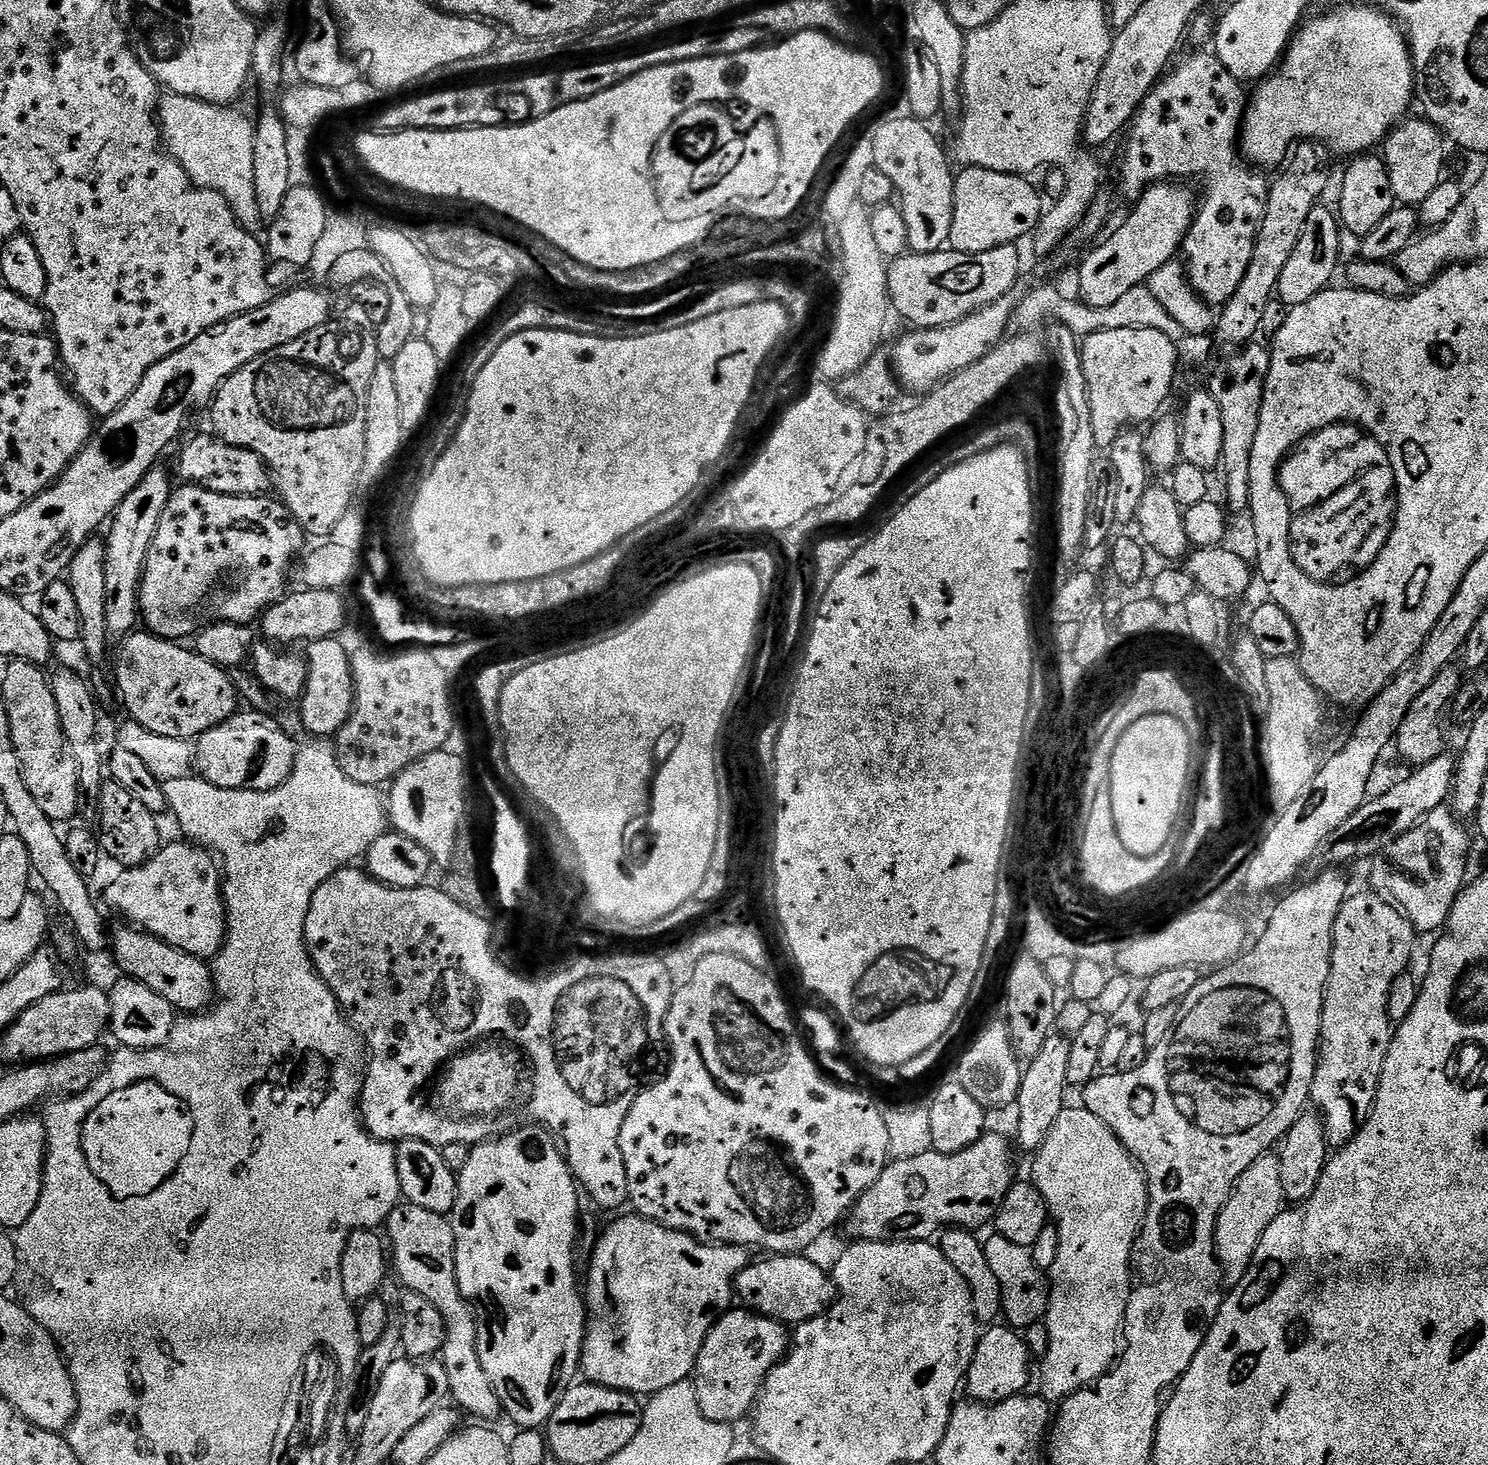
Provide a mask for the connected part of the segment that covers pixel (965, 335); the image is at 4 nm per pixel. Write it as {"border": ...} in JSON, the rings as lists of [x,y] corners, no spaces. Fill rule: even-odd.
{"border":[[[1012,294],[1003,296],[998,302],[994,302],[990,306],[986,306],[982,310],[978,310],[974,314],[970,314],[966,318],[962,318],[945,328],[921,328],[909,331],[909,336],[901,340],[900,346],[896,350],[896,360],[894,356],[894,371],[897,381],[907,391],[909,388],[912,392],[920,392],[916,394],[927,394],[936,385],[944,383],[949,376],[952,376],[956,372],[961,372],[966,366],[970,366],[974,362],[981,360],[991,348],[996,347],[1001,340],[1005,339],[1006,333],[1009,331],[1009,329],[1007,330],[1008,323],[1011,322],[1012,316],[1014,320],[1018,312],[1018,303],[1016,304],[1014,297],[1015,295]]]}

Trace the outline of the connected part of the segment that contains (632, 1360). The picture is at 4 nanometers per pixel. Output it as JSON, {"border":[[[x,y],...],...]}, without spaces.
{"border":[[[629,1214],[616,1220],[600,1236],[596,1249],[592,1252],[592,1261],[588,1264],[588,1288],[586,1284],[586,1307],[588,1309],[588,1331],[584,1334],[584,1349],[580,1355],[580,1372],[583,1379],[590,1384],[601,1384],[604,1388],[616,1388],[619,1392],[633,1394],[651,1394],[666,1390],[666,1386],[674,1386],[678,1382],[689,1379],[695,1373],[698,1354],[706,1342],[706,1334],[710,1334],[713,1324],[721,1315],[733,1307],[734,1285],[736,1275],[750,1263],[749,1249],[738,1244],[717,1244],[705,1242],[688,1232],[679,1232],[667,1228],[656,1220],[647,1220],[645,1216]]]}

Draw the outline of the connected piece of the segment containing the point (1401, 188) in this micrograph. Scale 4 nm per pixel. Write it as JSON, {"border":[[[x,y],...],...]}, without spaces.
{"border":[[[1405,119],[1396,125],[1388,134],[1382,145],[1382,159],[1390,174],[1392,193],[1396,195],[1396,203],[1400,206],[1419,206],[1430,198],[1434,190],[1438,190],[1440,181],[1445,179],[1444,144],[1445,137],[1440,129],[1428,123],[1427,119]]]}

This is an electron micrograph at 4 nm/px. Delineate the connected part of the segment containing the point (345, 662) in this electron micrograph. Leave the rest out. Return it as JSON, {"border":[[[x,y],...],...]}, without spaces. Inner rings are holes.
{"border":[[[337,637],[313,640],[308,645],[308,678],[298,715],[303,729],[316,738],[332,738],[349,720],[355,704],[355,684],[349,656]]]}

